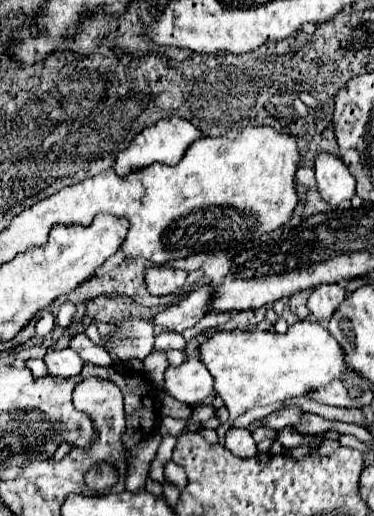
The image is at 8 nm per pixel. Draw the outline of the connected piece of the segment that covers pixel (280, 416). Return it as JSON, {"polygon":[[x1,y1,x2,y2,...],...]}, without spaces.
{"polygon":[[288,407,288,409,280,409,280,411,274,411,262,419,256,419,250,423,248,431,254,433,258,427,266,427,266,429,274,429,274,431,282,431,284,427,288,425,294,425,298,419,300,419,302,411,298,407]]}

